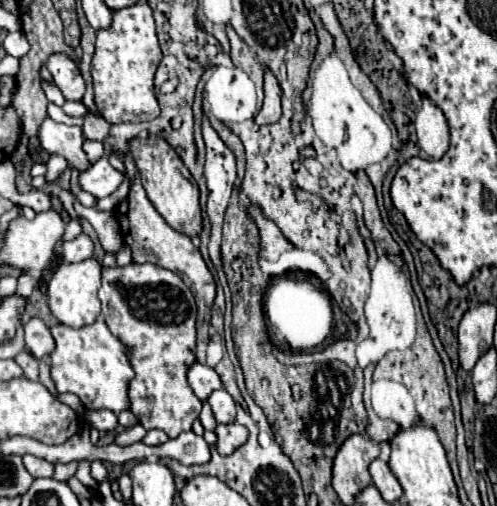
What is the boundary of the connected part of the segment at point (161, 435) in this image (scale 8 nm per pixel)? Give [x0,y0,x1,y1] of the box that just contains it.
[141,430,167,446]

